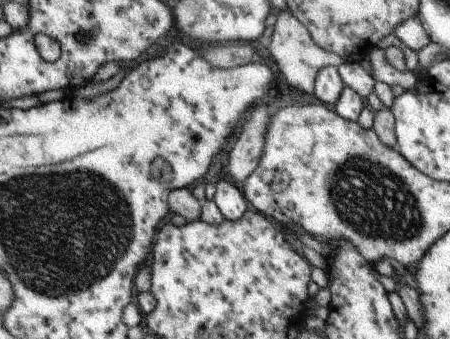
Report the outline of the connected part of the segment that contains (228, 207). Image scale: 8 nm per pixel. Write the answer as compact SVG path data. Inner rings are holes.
M220 180L217 183L213 200L223 212L225 219L233 222L241 220L247 210L252 208L243 191L241 192L236 182L231 182L231 180Z

